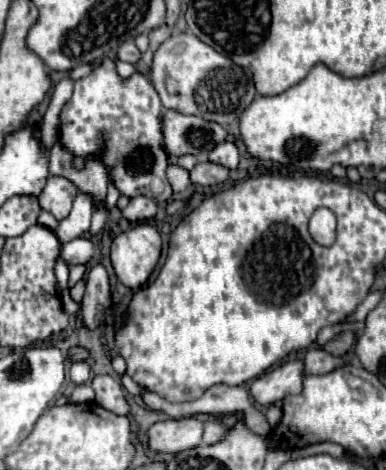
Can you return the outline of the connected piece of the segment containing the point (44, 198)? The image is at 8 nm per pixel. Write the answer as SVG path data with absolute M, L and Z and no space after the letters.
M48 176L44 190L40 192L38 200L40 206L54 214L56 220L64 220L72 208L72 202L78 194L78 188L74 182L70 182L68 178L62 176Z

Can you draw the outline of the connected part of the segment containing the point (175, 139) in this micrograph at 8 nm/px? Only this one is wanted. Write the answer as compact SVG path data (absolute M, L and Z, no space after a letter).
M164 110L162 114L162 138L170 156L192 154L204 160L216 144L226 140L226 136L228 132L220 124L200 116L182 114L178 110Z

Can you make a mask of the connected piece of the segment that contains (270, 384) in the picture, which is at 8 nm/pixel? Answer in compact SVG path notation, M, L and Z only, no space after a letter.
M302 360L284 362L274 370L258 376L250 386L250 396L262 406L270 406L290 394L300 394L302 380Z

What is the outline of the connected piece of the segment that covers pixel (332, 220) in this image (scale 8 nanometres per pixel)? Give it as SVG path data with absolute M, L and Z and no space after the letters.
M318 208L310 218L310 236L322 244L332 246L336 240L336 216L328 208Z

